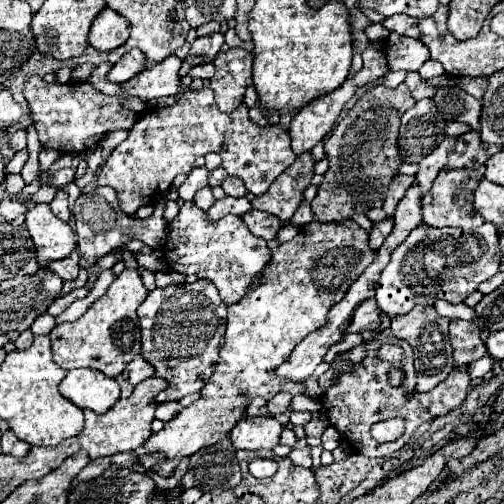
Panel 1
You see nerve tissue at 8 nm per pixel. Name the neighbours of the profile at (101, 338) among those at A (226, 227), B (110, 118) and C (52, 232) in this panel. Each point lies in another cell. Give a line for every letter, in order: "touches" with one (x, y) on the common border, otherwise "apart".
A: apart
B: apart
C: apart

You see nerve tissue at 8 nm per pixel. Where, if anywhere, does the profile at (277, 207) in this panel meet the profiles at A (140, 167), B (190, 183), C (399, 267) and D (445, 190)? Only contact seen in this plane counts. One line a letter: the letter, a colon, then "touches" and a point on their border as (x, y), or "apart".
A: touches (276, 177)
B: apart
C: apart
D: apart

